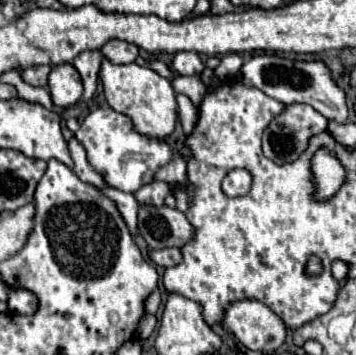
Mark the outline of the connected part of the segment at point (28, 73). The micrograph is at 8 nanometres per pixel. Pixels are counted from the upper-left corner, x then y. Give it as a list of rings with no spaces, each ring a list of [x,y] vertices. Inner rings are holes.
[[[33,66],[33,68],[27,68],[21,72],[21,78],[23,82],[31,84],[31,86],[47,86],[47,76],[51,72],[51,66]]]

